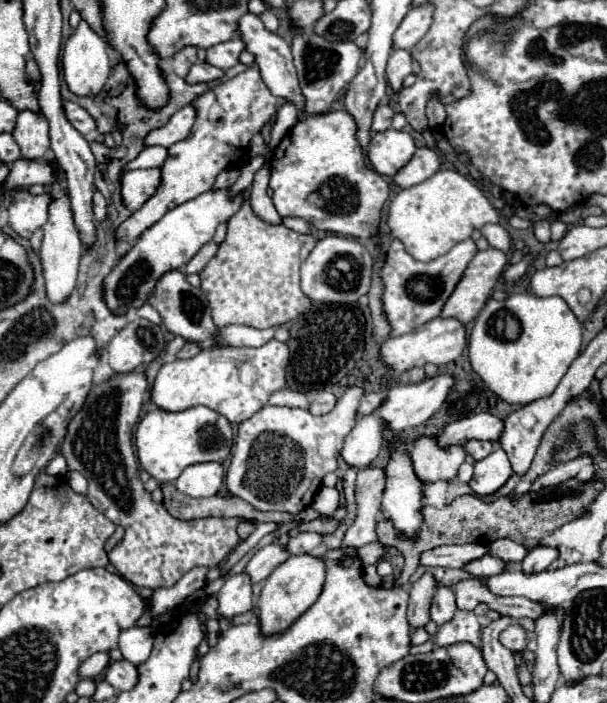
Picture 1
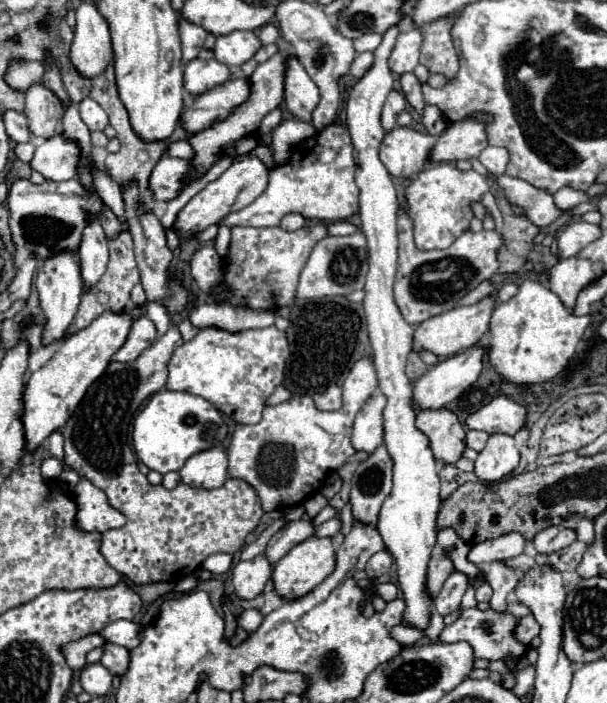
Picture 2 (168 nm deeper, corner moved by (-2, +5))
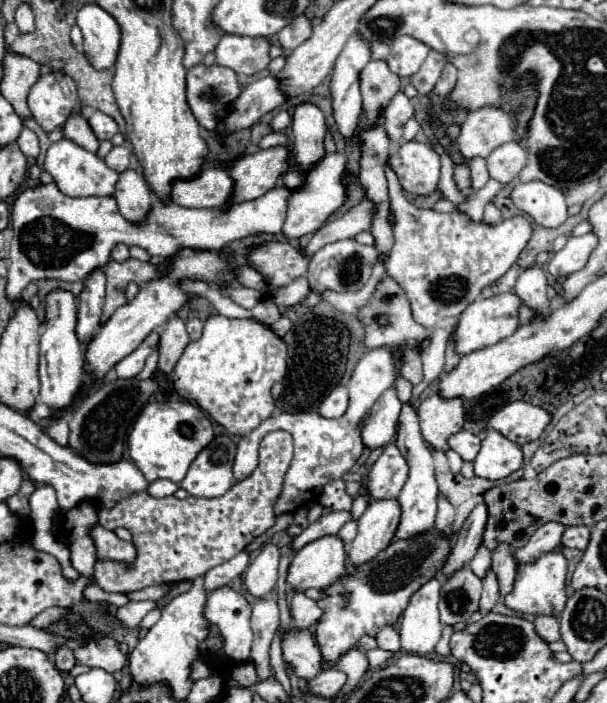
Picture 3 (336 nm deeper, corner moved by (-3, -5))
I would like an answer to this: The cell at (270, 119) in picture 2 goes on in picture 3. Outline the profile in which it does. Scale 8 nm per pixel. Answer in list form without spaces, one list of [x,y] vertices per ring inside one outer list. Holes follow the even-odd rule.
[[[281,109],[281,111],[271,119],[273,131],[283,131],[283,129],[289,127],[289,125],[291,125],[291,115],[289,115],[285,109]]]

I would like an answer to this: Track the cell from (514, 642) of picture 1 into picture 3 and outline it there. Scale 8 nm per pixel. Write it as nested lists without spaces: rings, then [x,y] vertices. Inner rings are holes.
[[[539,615],[535,619],[535,631],[547,643],[559,641],[561,639],[561,633],[559,633],[559,617],[555,617],[555,615]]]

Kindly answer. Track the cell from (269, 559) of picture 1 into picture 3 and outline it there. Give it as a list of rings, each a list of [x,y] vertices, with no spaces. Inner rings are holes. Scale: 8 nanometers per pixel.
[[[331,511],[331,513],[325,513],[321,515],[317,521],[313,521],[301,535],[297,535],[293,539],[293,547],[295,549],[301,549],[303,545],[319,539],[319,537],[325,537],[325,535],[337,535],[339,529],[351,521],[351,511]]]

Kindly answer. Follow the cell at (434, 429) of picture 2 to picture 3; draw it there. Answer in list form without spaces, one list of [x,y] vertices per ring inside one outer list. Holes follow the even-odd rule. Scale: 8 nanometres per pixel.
[[[439,393],[425,397],[417,407],[423,439],[437,451],[447,451],[449,435],[463,429],[463,399],[443,399]]]

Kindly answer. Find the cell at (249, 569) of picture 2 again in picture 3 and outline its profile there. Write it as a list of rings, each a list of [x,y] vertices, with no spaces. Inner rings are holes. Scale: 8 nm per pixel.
[[[267,543],[261,553],[249,563],[245,571],[247,591],[255,597],[267,597],[277,583],[277,567],[279,567],[279,547]]]

